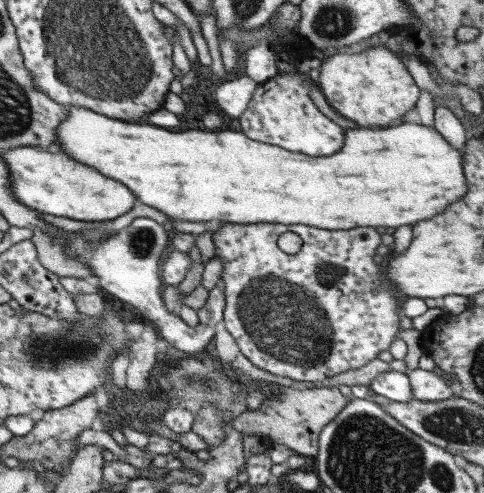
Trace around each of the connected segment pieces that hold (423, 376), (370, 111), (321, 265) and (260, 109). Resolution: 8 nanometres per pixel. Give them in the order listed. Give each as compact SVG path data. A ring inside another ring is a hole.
M414 369L409 374L412 398L416 401L432 402L446 400L459 391L458 385L448 386L442 374L434 371Z
M371 45L360 52L335 53L322 61L316 83L325 100L342 117L360 127L385 128L416 107L419 87L398 55L385 45Z
M221 223L219 229L213 236L215 256L220 258L224 269L222 270L220 283L223 285L226 306L223 312L223 322L225 329L234 337L238 348L247 360L260 367L262 370L274 376L283 376L292 380L304 382L317 382L332 378L347 370L356 370L368 364L368 362L378 359L378 354L382 351L389 351L390 344L398 339L402 327L400 318L403 316L403 302L406 296L394 288L385 277L384 272L378 268L374 262L376 248L382 244L381 229L376 227L356 227L350 230L326 230L311 227L310 225L284 225L284 224L230 224ZM284 232L295 232L302 238L304 244L296 254L287 254L282 251L276 241L280 234Z
M275 75L256 88L239 120L242 132L251 140L272 144L307 156L331 156L344 147L345 130L325 116L312 103L314 82L308 75Z

